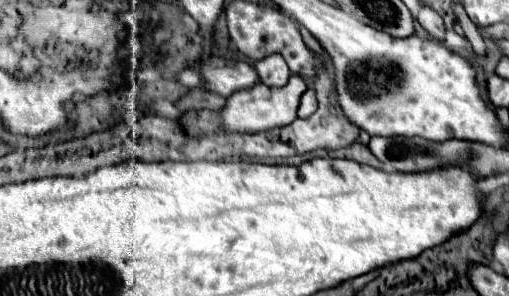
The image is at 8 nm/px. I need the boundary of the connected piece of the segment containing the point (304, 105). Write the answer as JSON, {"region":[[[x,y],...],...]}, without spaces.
{"region":[[[308,88],[308,90],[302,94],[302,98],[300,98],[298,116],[300,116],[300,118],[308,118],[308,116],[312,116],[312,114],[316,112],[316,108],[318,108],[316,92],[314,92],[314,88]]]}

